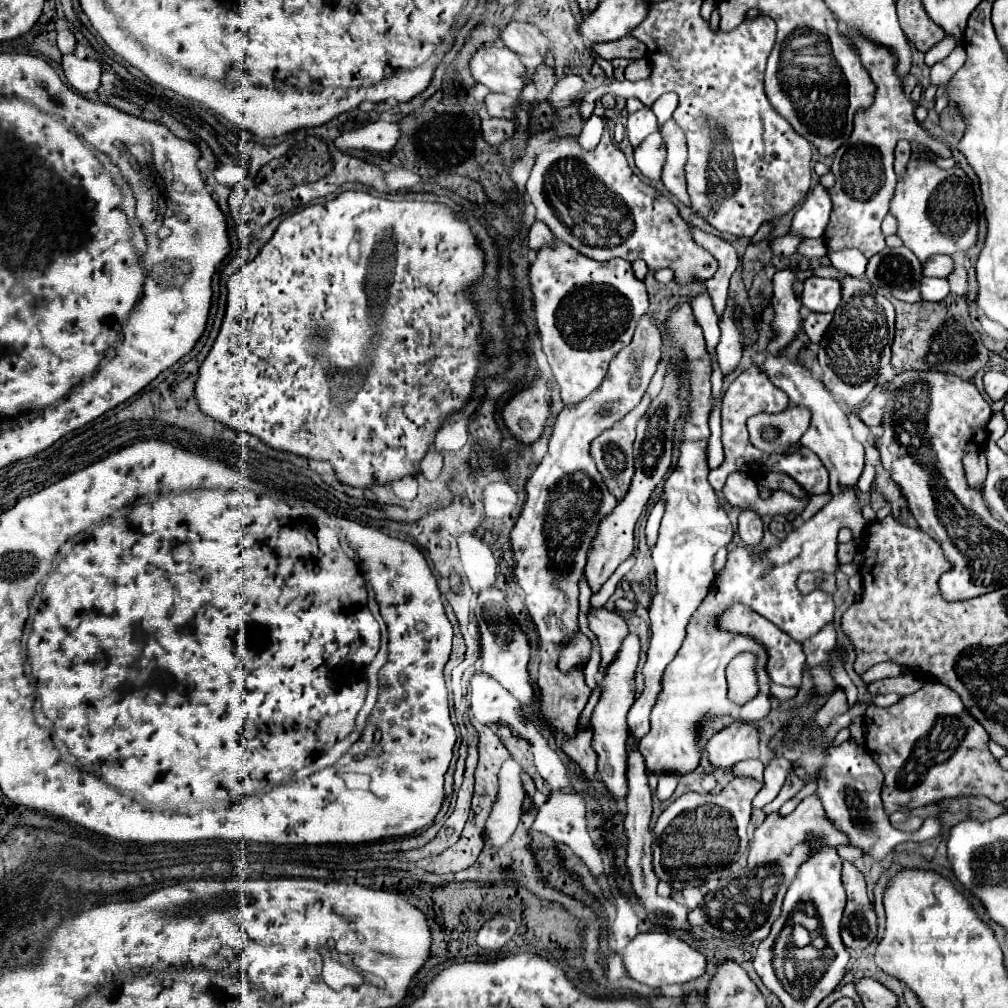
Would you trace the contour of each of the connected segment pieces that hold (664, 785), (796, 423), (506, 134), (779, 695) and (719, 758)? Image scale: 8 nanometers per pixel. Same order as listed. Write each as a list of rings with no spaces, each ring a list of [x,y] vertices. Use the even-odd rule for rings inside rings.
[[[662,775],[660,781],[658,781],[658,789],[656,789],[658,801],[666,801],[666,799],[670,799],[670,795],[674,793],[676,783],[678,783],[678,777],[674,777],[674,775]]]
[[[790,405],[784,413],[762,413],[748,419],[748,433],[750,441],[756,449],[768,451],[768,453],[784,453],[790,445],[798,443],[800,437],[806,433],[810,425],[810,413],[806,409],[800,409],[796,405]],[[764,425],[776,425],[780,429],[780,435],[774,441],[764,441],[760,437],[760,429]]]
[[[484,119],[480,127],[482,127],[482,139],[490,145],[500,145],[508,141],[514,133],[514,121],[510,119]]]
[[[770,683],[770,693],[772,693],[772,697],[776,697],[780,703],[784,703],[784,701],[790,701],[790,699],[796,695],[796,689],[792,689],[792,687],[780,687],[780,685],[776,685],[776,683]]]
[[[732,723],[718,733],[714,733],[708,743],[708,761],[714,769],[726,769],[742,759],[756,759],[758,749],[758,729],[750,723]]]

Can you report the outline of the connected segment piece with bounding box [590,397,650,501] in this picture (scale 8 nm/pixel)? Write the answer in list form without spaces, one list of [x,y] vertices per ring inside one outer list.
[[[644,397],[644,399],[640,401],[640,405],[638,405],[636,409],[632,409],[632,413],[628,413],[628,415],[626,415],[624,419],[620,419],[612,429],[606,429],[600,437],[596,437],[596,439],[592,441],[592,447],[590,447],[592,459],[594,459],[596,467],[598,467],[598,471],[602,473],[608,491],[610,491],[618,501],[626,495],[626,491],[628,491],[628,487],[630,487],[630,479],[632,479],[632,475],[634,475],[634,457],[632,457],[632,443],[634,443],[634,437],[636,437],[636,431],[634,431],[634,429],[636,429],[636,421],[646,413],[648,405],[650,405],[650,399]]]

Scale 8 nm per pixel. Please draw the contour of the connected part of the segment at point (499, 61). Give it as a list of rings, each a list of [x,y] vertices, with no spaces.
[[[506,47],[478,49],[472,55],[468,67],[472,77],[494,93],[512,93],[514,97],[518,97],[524,89],[526,69],[520,63],[518,55]]]

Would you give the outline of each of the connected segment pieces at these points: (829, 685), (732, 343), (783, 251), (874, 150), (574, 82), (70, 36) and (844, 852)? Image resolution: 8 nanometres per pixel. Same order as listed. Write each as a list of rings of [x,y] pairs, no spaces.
[[[814,667],[814,669],[810,669],[810,675],[812,675],[812,679],[814,679],[814,685],[816,685],[816,689],[814,689],[814,695],[826,695],[826,693],[832,693],[832,691],[836,689],[828,669]]]
[[[728,305],[724,311],[724,319],[720,321],[720,331],[722,331],[722,337],[720,337],[720,343],[716,347],[718,363],[722,367],[722,373],[728,375],[730,371],[736,369],[736,365],[742,357],[742,343],[740,343],[742,335],[740,335],[736,321],[734,321],[732,305]]]
[[[790,233],[790,235],[784,235],[784,237],[778,237],[774,239],[770,245],[772,245],[772,251],[774,255],[782,255],[782,257],[790,257],[798,251],[798,245],[802,243],[802,239],[796,235],[796,233]]]
[[[846,31],[846,35],[856,45],[860,59],[864,67],[868,69],[872,81],[876,83],[876,97],[870,109],[860,111],[854,119],[854,131],[844,141],[844,145],[836,151],[832,171],[836,175],[834,187],[830,187],[832,195],[832,213],[830,223],[826,227],[826,247],[828,249],[844,249],[854,247],[862,251],[866,257],[876,255],[886,247],[884,235],[880,231],[882,219],[890,211],[890,201],[896,191],[896,175],[892,169],[894,163],[894,147],[900,139],[910,139],[923,147],[931,149],[936,157],[949,158],[951,150],[941,141],[928,137],[928,133],[918,127],[918,121],[914,117],[914,103],[904,95],[902,83],[894,73],[894,57],[888,49],[866,41],[864,37],[852,35]]]
[[[568,75],[568,77],[564,77],[564,79],[560,79],[560,81],[556,83],[556,87],[554,87],[552,93],[548,95],[546,103],[548,103],[552,109],[566,107],[566,105],[570,105],[570,103],[580,95],[582,87],[584,87],[584,81],[582,81],[580,77]]]
[[[62,29],[58,31],[58,49],[62,51],[62,55],[66,53],[74,53],[74,33],[68,31],[68,29]]]
[[[842,845],[842,847],[838,849],[838,855],[840,855],[844,861],[856,861],[856,859],[860,859],[864,853],[862,853],[860,849],[852,847],[852,845]]]

